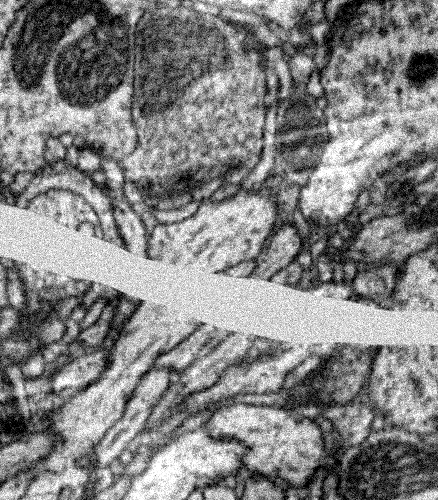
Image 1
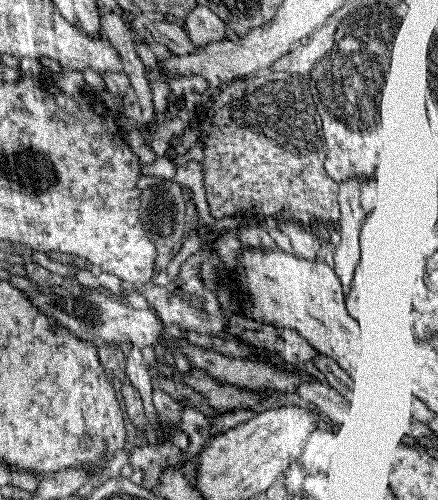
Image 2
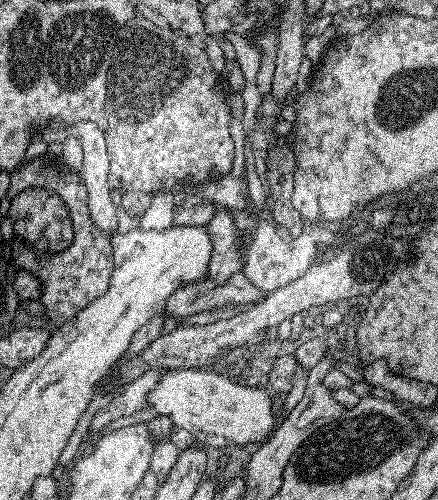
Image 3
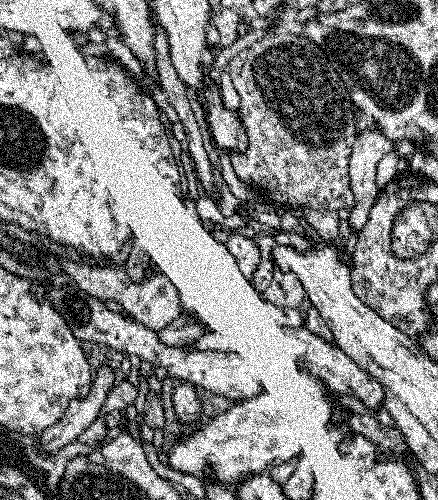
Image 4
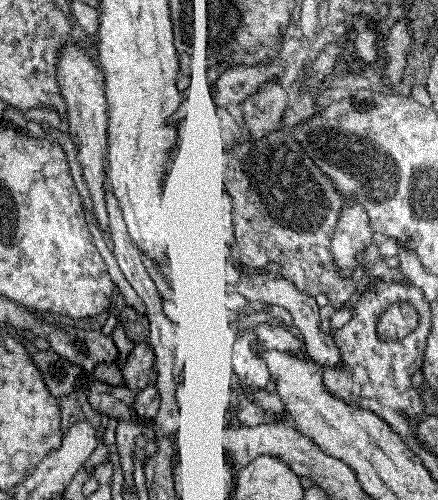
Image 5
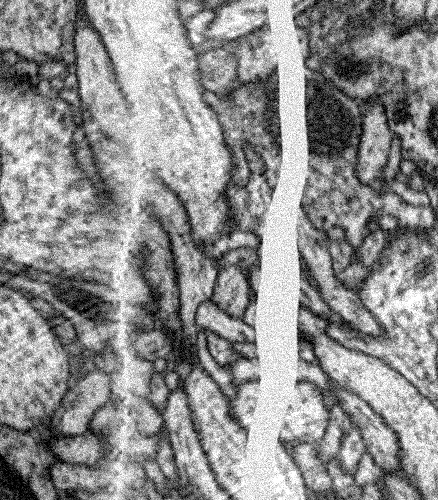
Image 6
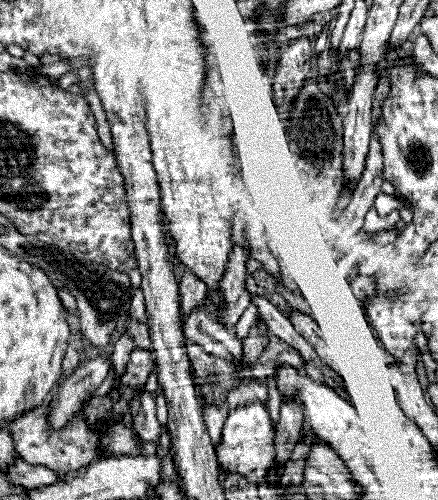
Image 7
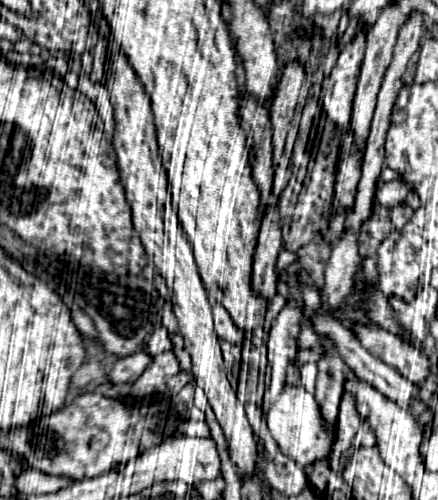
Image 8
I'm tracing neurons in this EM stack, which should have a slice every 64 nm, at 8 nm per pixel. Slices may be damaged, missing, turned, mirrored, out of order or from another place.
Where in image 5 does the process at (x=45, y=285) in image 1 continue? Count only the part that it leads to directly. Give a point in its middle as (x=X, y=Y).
(x=399, y=320)

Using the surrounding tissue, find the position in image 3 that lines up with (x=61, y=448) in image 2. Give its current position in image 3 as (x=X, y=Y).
(x=427, y=369)

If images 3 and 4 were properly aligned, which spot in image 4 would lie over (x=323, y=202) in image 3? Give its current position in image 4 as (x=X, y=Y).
(x=103, y=239)

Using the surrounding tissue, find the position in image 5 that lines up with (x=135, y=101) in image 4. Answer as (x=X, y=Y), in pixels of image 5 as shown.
(x=73, y=196)

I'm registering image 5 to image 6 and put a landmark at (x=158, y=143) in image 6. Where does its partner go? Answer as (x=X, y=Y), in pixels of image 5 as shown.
(x=128, y=214)

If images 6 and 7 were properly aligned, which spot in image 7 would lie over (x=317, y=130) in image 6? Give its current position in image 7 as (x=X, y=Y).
(x=310, y=142)

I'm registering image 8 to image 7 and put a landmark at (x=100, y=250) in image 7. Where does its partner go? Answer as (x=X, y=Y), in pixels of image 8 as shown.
(x=110, y=255)

